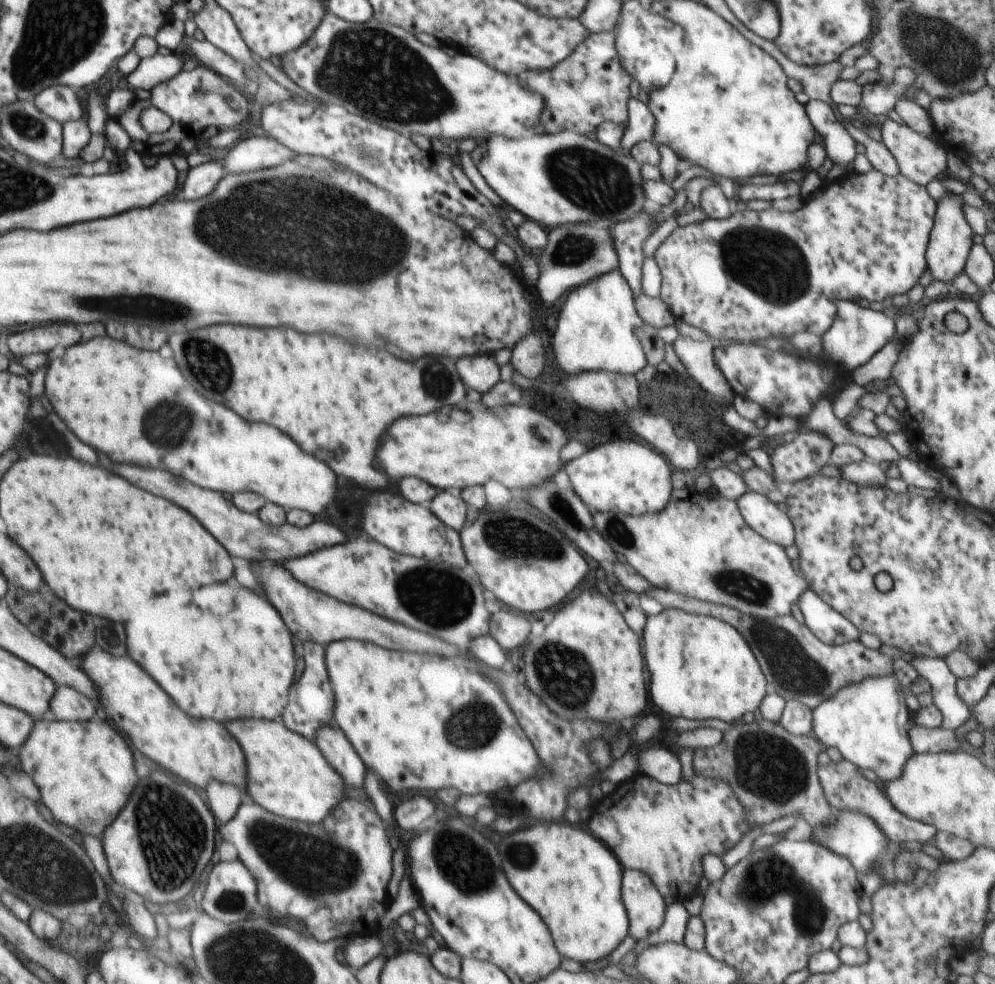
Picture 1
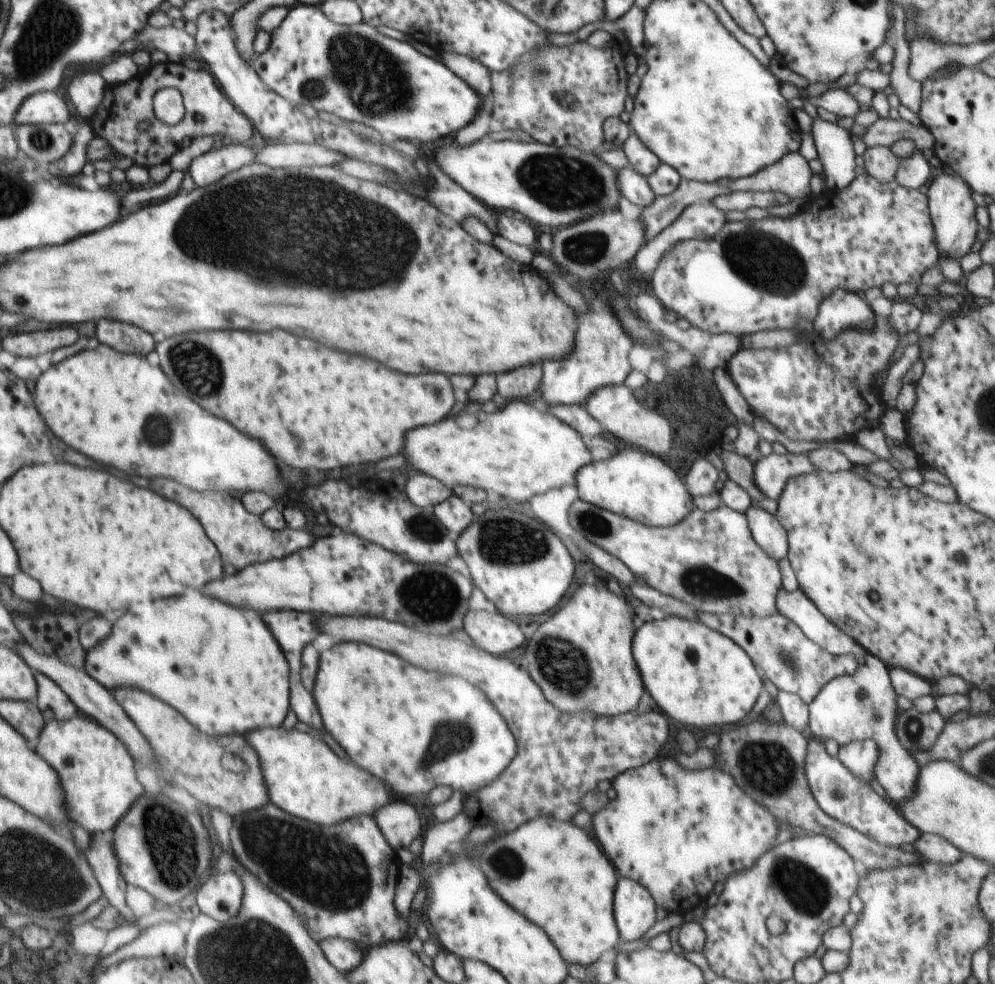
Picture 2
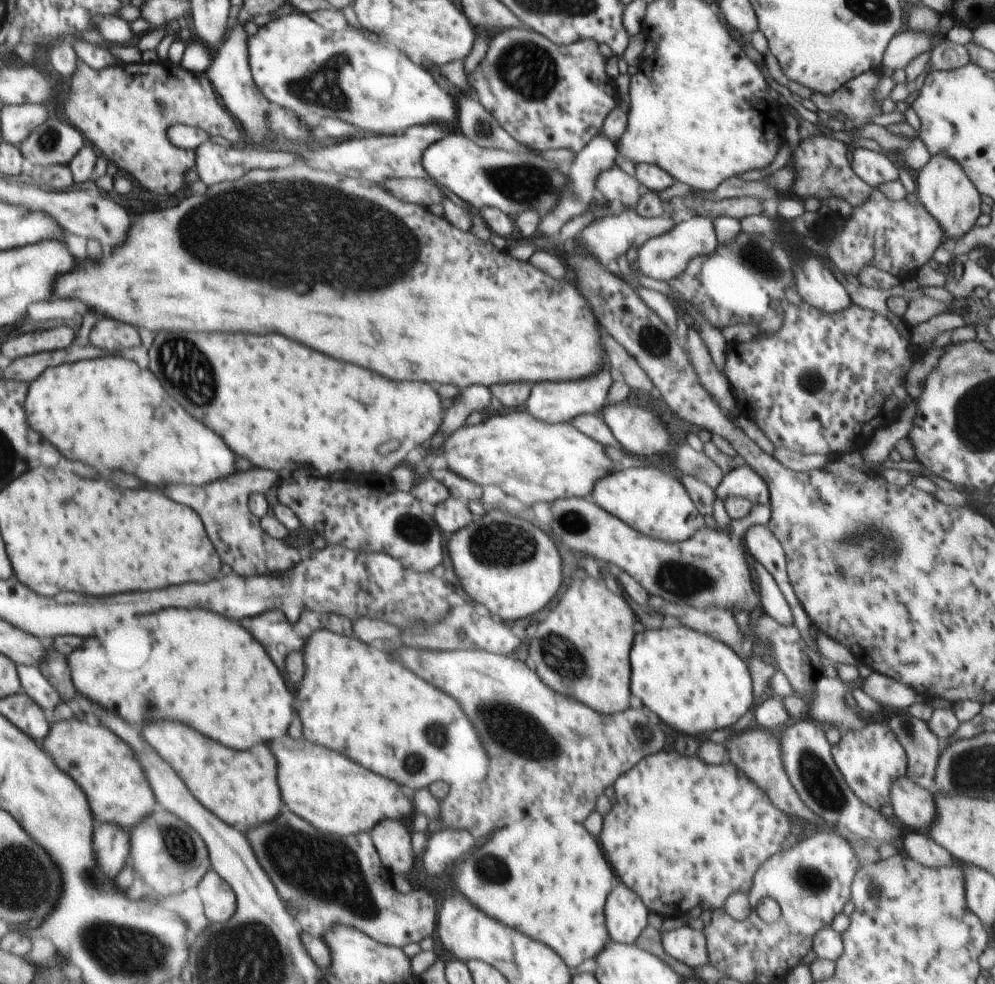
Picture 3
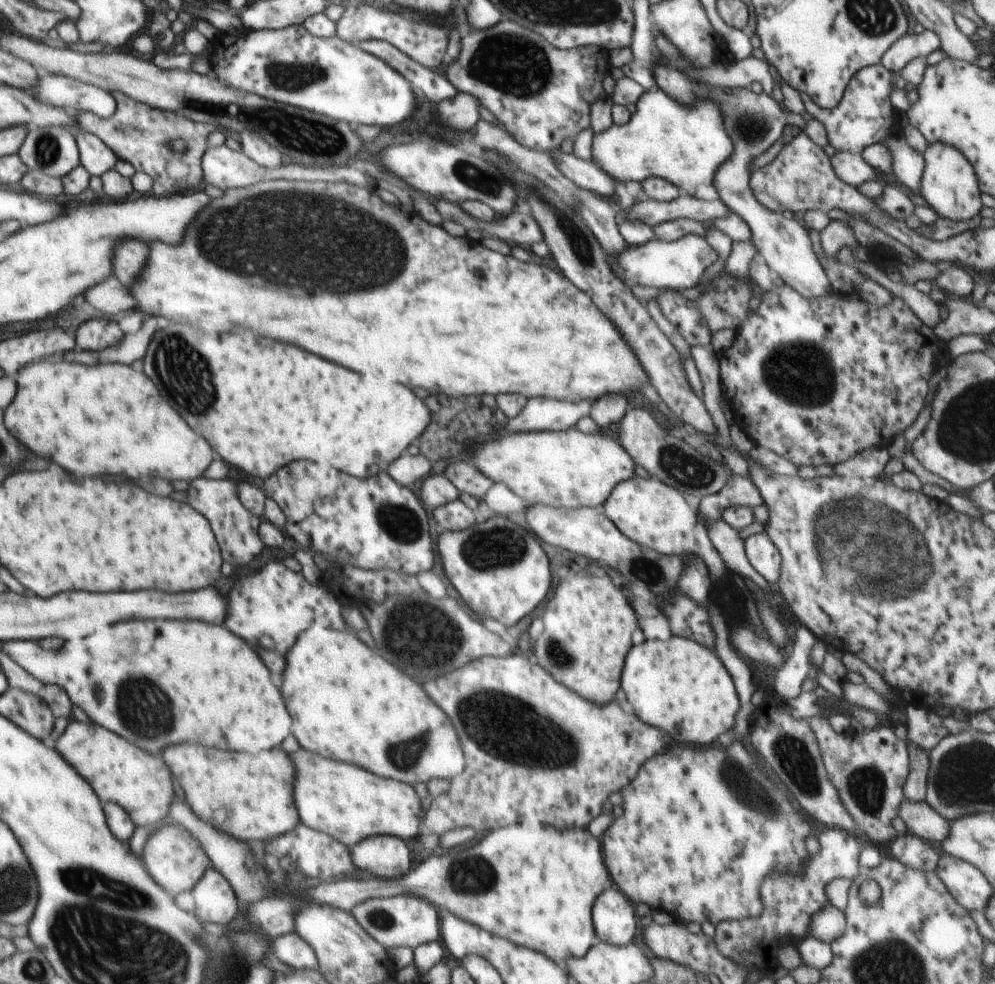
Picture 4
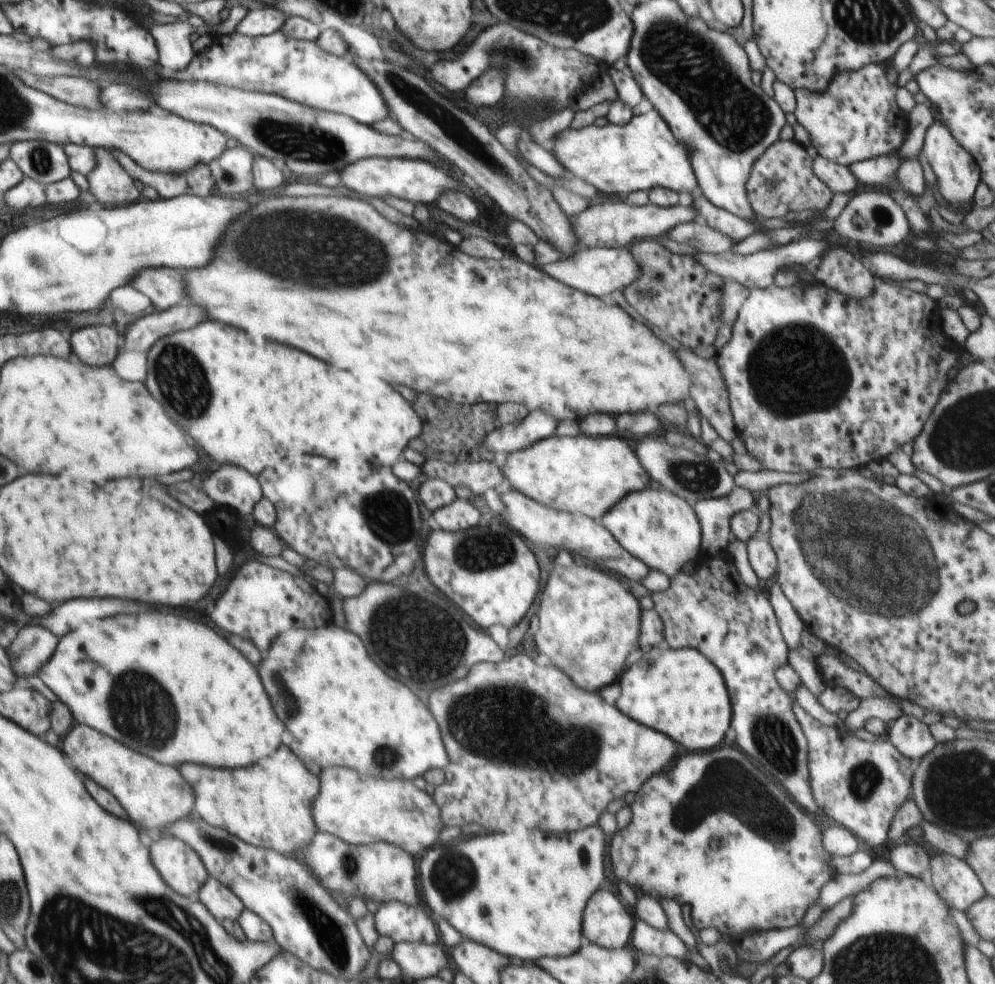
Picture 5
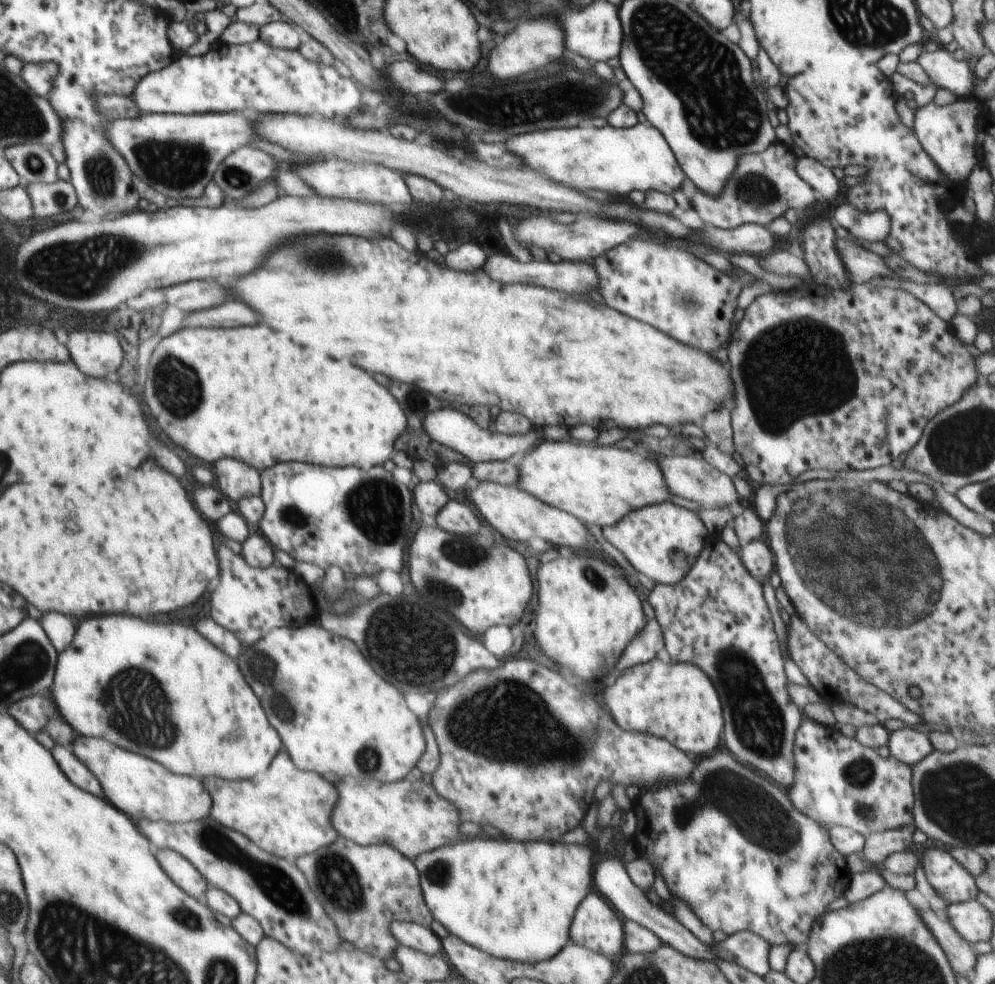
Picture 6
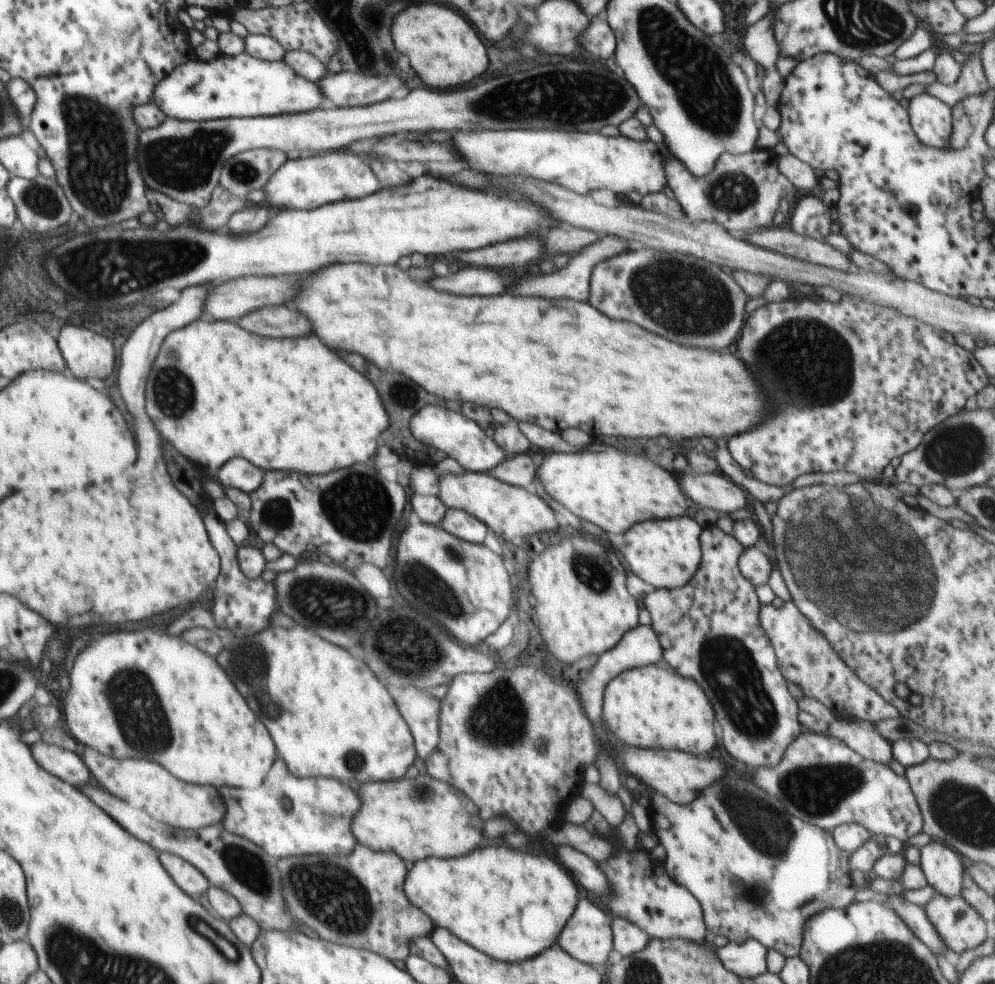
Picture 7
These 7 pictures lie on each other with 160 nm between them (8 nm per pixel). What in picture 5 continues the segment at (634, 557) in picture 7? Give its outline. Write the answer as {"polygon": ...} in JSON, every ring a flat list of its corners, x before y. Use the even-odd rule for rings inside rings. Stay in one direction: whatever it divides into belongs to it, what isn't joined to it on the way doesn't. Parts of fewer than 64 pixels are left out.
{"polygon":[[648,487,627,494,601,521,624,550,644,562,650,570,661,572,671,579,682,572,687,563,702,557,701,526,694,508,664,488,653,490]]}

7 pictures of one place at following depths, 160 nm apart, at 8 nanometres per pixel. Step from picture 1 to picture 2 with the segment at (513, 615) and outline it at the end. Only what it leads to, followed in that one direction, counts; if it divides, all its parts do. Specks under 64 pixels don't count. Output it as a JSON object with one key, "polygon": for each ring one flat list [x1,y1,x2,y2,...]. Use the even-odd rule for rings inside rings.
{"polygon":[[469,610,463,618,461,633,466,633,476,646,493,655,504,655,514,648,520,648,526,644,524,633,520,629,520,624,505,617,502,613,488,611]]}

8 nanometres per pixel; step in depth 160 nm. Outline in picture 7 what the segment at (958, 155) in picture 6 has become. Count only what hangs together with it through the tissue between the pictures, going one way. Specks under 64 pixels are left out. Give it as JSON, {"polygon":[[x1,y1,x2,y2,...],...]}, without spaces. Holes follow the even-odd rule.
{"polygon":[[930,93,911,98,908,104,909,121,921,143,943,149,953,129,951,108]]}

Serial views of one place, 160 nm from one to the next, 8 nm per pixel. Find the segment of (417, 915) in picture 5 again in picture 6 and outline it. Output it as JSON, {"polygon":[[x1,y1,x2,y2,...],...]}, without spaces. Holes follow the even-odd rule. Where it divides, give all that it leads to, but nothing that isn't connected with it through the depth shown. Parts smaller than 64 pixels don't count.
{"polygon":[[396,921,391,924,391,933,400,945,429,955,443,954,441,939,429,927]]}

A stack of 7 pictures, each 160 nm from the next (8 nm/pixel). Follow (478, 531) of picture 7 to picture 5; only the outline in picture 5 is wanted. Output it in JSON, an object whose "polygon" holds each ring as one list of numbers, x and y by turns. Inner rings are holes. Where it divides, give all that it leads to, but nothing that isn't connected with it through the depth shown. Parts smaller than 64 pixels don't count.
{"polygon":[[454,499,454,502,433,512,436,524,445,531,461,531,478,527,484,522,483,515,467,500]]}

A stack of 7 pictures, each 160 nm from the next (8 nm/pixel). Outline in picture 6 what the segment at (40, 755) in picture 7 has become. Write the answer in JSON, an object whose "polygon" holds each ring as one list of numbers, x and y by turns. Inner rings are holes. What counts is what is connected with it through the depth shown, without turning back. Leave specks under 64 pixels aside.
{"polygon":[[55,744,50,752,60,770,66,774,66,778,74,786,78,786,80,790,86,790,90,794,104,798,105,794,97,776,84,762,76,758,70,746]]}

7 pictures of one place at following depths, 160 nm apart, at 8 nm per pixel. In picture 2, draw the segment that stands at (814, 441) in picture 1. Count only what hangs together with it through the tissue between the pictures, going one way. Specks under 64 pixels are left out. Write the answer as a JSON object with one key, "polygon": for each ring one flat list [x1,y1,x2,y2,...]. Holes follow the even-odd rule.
{"polygon":[[771,453,766,457,754,457,753,483,763,496,778,500,784,485,795,476,808,474,815,466,808,460,807,454,787,453,777,455]]}

